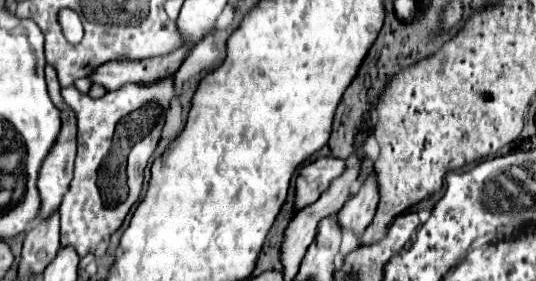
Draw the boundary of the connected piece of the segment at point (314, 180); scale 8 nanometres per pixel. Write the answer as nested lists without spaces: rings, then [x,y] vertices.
[[[320,157],[302,167],[296,179],[296,195],[294,195],[294,211],[314,203],[322,191],[328,189],[330,181],[340,177],[346,167],[346,161],[336,157]]]

